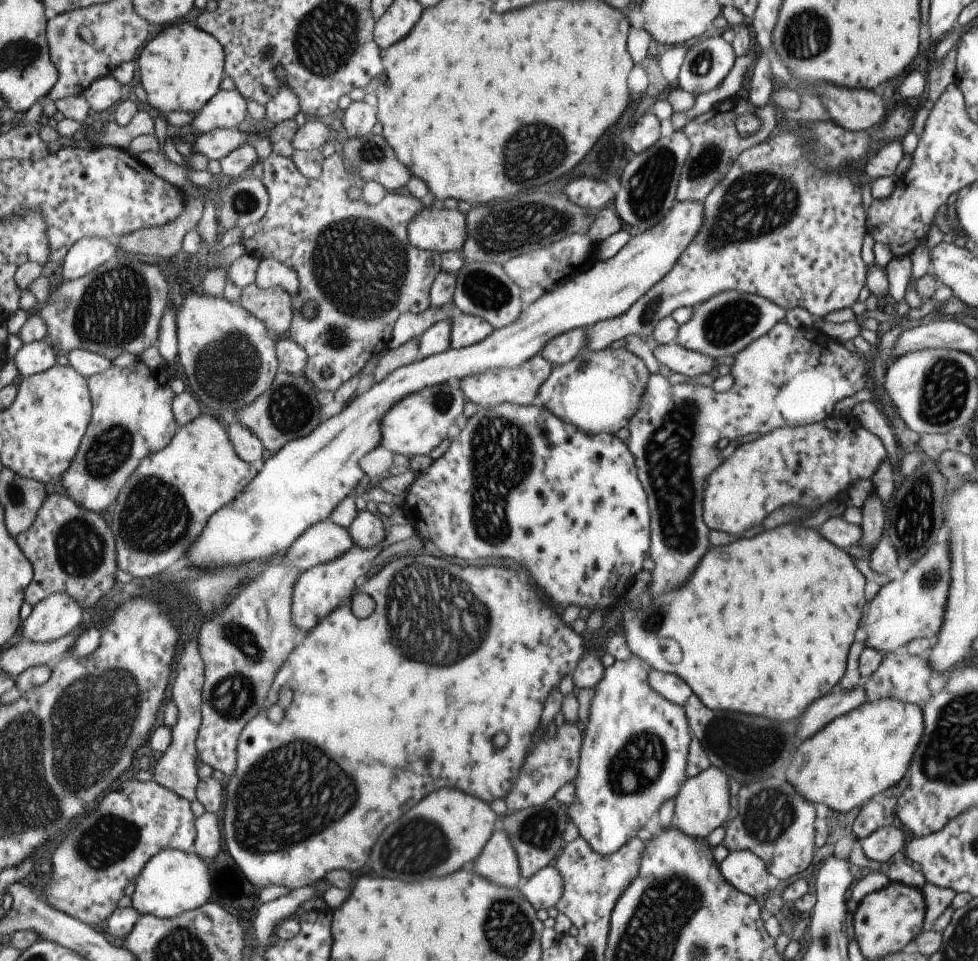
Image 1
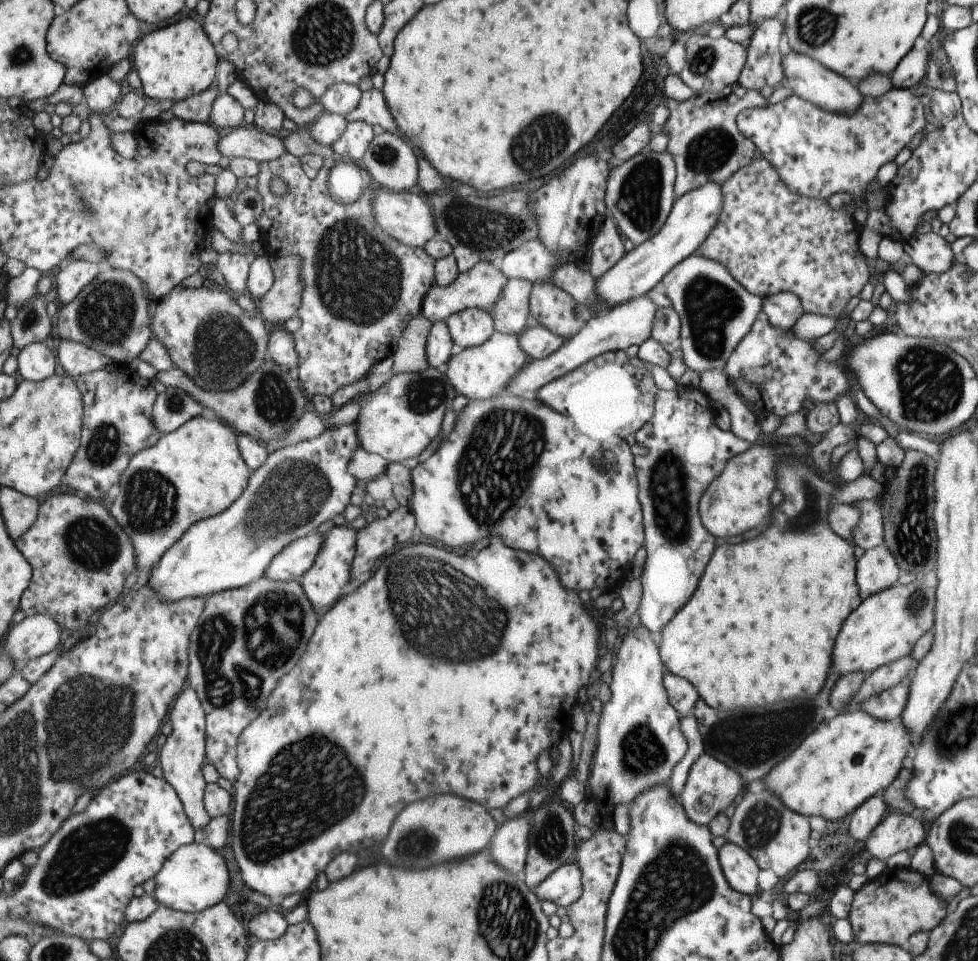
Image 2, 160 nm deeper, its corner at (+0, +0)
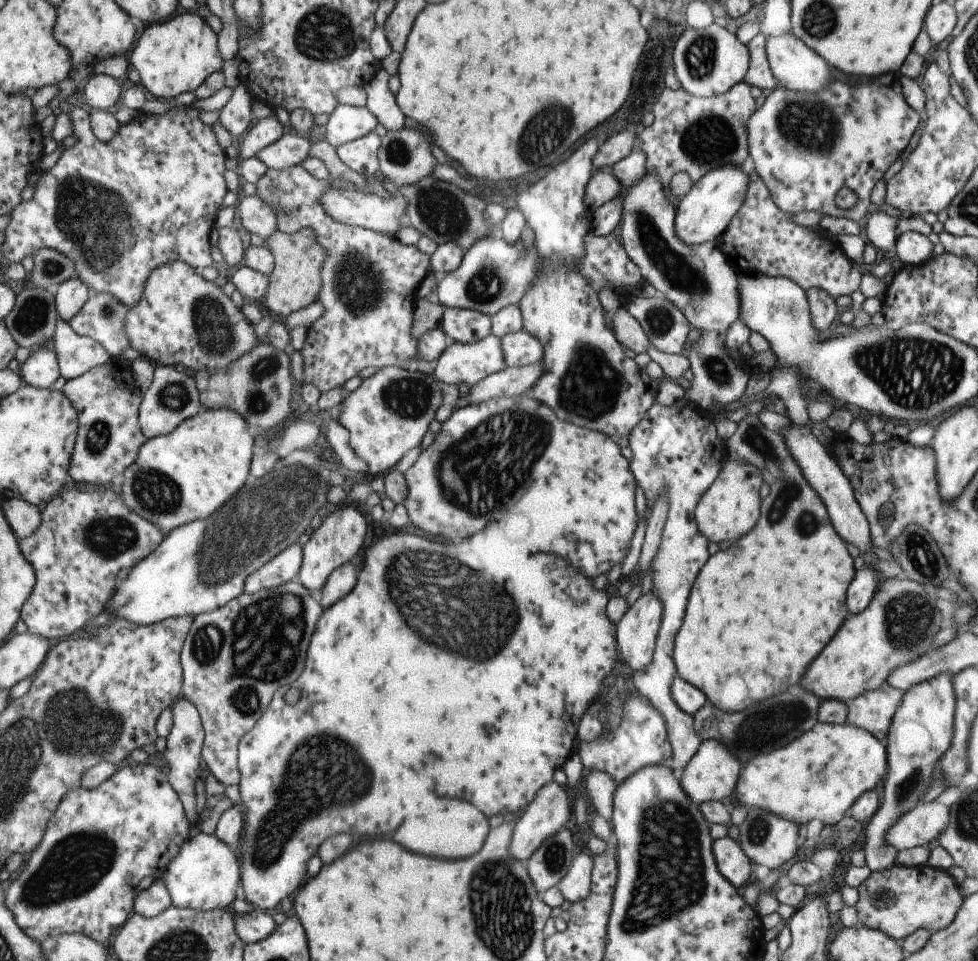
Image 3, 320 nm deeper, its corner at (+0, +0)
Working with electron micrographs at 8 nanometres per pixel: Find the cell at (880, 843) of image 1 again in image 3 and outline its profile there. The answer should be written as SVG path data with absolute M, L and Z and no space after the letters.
M933 799L930 802L915 805L886 830L885 840L897 851L912 849L923 845L934 845L936 838L946 829L950 815L950 808Z

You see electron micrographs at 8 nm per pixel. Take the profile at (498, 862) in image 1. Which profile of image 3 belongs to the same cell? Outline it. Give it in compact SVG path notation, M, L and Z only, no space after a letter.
M554 781L543 785L533 797L533 800L524 808L520 819L514 822L508 851L514 859L525 862L537 847L559 829L570 826L573 815L570 809L571 796L565 788L557 785Z

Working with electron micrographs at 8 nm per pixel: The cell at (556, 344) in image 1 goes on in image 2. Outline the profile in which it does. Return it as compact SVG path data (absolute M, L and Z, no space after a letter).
M529 326L517 335L520 349L528 356L527 360L537 360L549 356L555 352L566 336L559 336L549 332L545 327Z

